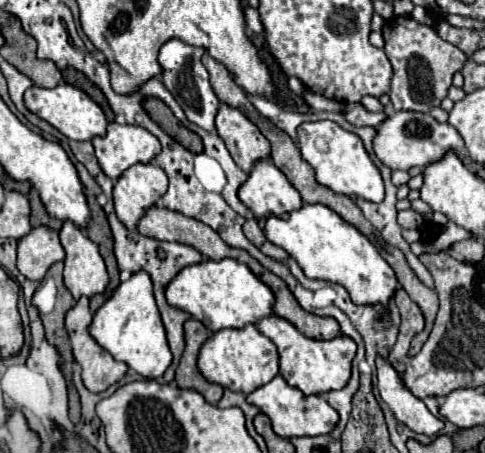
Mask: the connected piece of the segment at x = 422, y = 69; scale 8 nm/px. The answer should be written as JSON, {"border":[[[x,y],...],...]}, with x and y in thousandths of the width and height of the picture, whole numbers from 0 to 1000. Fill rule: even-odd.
{"border":[[[806,38],[790,60],[794,86],[794,121],[810,143],[806,170],[806,227],[819,245],[868,245],[885,249],[893,236],[905,236],[922,214],[930,174],[942,157],[951,157],[959,139],[959,121],[909,86],[893,60],[856,46],[852,38]]]}

